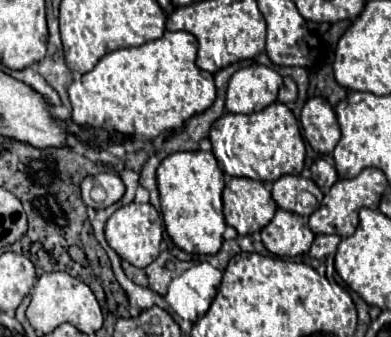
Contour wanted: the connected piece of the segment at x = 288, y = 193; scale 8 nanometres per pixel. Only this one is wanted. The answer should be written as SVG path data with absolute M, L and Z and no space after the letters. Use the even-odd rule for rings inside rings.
M281 176L275 184L273 184L273 200L277 202L279 208L287 210L287 212L295 212L295 214L301 214L301 216L309 216L313 212L313 208L307 208L307 206L301 206L297 202L297 194L299 192L311 192L319 202L323 200L323 194L321 190L317 188L317 184L309 178L303 178L303 176Z

